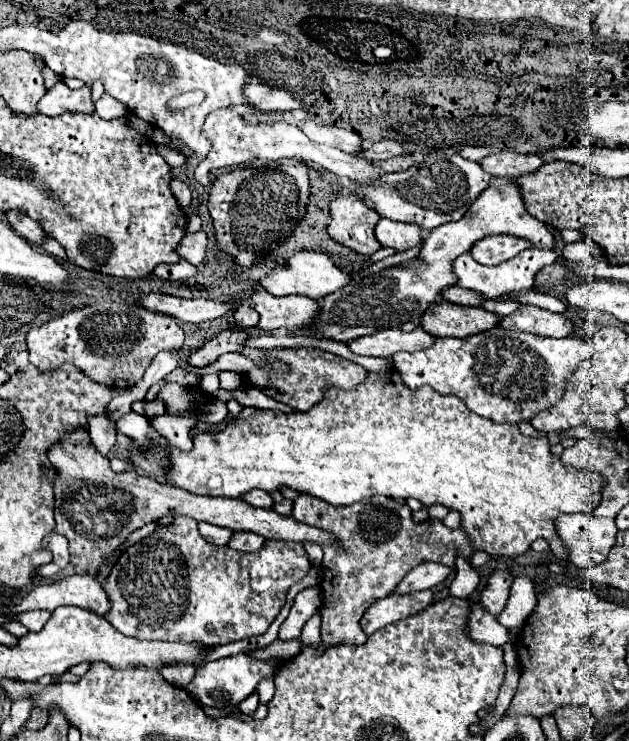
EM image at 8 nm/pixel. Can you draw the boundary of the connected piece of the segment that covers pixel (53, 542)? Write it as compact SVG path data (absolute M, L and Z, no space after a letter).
M52 532L48 534L48 538L44 538L44 548L52 552L54 556L54 562L60 566L60 568L66 568L68 562L70 562L70 554L68 554L68 542L64 536Z

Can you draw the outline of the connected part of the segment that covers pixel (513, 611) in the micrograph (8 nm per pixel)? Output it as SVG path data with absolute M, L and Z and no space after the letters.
M518 576L518 578L514 578L506 606L496 616L496 620L508 630L520 628L526 622L526 618L532 614L534 608L536 608L534 582L528 576Z

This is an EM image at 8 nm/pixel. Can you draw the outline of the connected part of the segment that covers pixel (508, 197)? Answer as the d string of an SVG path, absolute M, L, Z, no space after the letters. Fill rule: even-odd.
M494 178L490 186L468 208L462 220L438 226L424 238L422 248L416 256L416 260L420 262L416 268L394 266L378 274L352 280L348 286L328 294L328 298L322 298L324 304L322 304L316 324L304 330L304 334L348 342L366 334L374 334L384 328L398 328L404 322L420 324L420 318L428 310L428 306L442 300L442 292L458 284L456 274L452 270L452 262L460 254L470 252L470 248L478 240L492 234L508 234L508 236L524 238L532 242L532 246L536 248L546 248L546 250L556 248L556 240L552 232L546 228L546 224L528 216L528 212L524 210L524 202L514 180Z

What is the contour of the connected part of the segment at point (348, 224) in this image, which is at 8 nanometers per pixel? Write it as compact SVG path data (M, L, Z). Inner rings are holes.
M336 194L336 200L330 202L330 224L328 224L328 234L332 240L338 244L362 254L362 256L372 256L376 250L380 250L380 242L374 236L374 226L380 220L374 208L370 208L360 196L356 194Z

